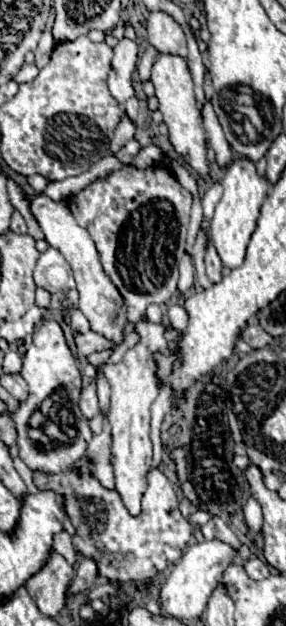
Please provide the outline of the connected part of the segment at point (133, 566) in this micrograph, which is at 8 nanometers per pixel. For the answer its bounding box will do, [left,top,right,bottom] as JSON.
[34,385,192,583]

